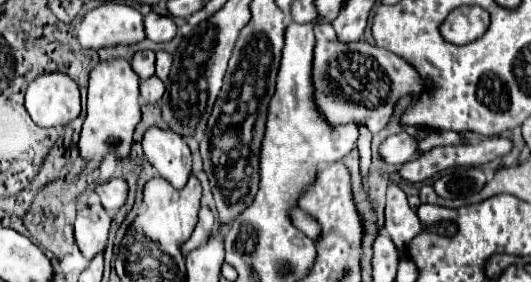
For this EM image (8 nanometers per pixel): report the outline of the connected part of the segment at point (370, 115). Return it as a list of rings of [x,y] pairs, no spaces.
[[[321,25],[315,31],[313,57],[313,101],[321,117],[331,125],[361,123],[371,133],[379,133],[397,103],[405,93],[419,93],[423,89],[421,77],[415,69],[391,51],[379,49],[365,41],[341,43],[331,25]]]

